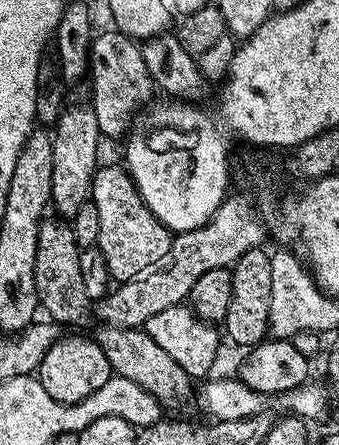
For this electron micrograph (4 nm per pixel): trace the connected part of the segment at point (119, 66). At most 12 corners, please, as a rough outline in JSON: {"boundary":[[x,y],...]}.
{"boundary":[[122,30],[89,47],[91,105],[106,139],[154,101],[140,45]]}

